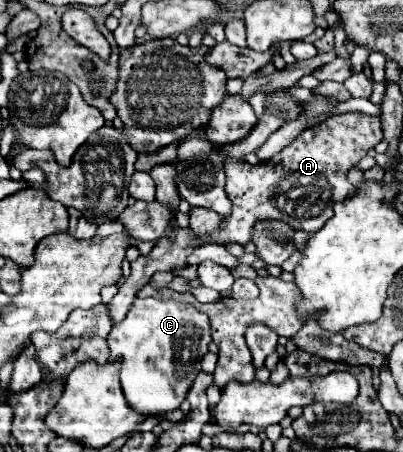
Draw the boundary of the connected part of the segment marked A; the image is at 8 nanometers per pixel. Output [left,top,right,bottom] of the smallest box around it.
[195,112,383,246]

